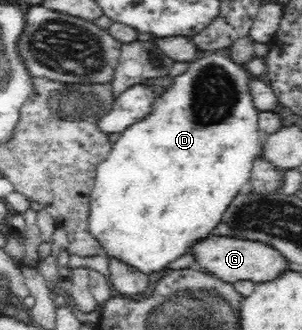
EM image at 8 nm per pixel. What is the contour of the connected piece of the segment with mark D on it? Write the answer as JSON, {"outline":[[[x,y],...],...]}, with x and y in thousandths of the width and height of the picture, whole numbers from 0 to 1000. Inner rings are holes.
{"outline":[[[695,167],[675,173],[649,191],[636,191],[606,227],[579,233],[576,252],[563,264],[540,270],[530,294],[507,309],[503,342],[483,348],[464,367],[427,379],[427,385],[374,421],[358,476],[325,497],[315,552],[295,591],[295,642],[288,658],[288,685],[301,715],[321,724],[341,773],[358,785],[387,785],[397,797],[454,815],[483,836],[530,833],[553,821],[556,803],[629,764],[629,748],[649,742],[656,730],[682,724],[702,712],[702,694],[728,679],[742,658],[742,642],[801,573],[801,561],[825,555],[831,518],[844,476],[861,470],[868,433],[881,409],[861,400],[854,379],[858,330],[838,315],[831,270],[821,267],[828,233],[808,209],[781,203],[765,173],[735,173],[735,167]]]}

